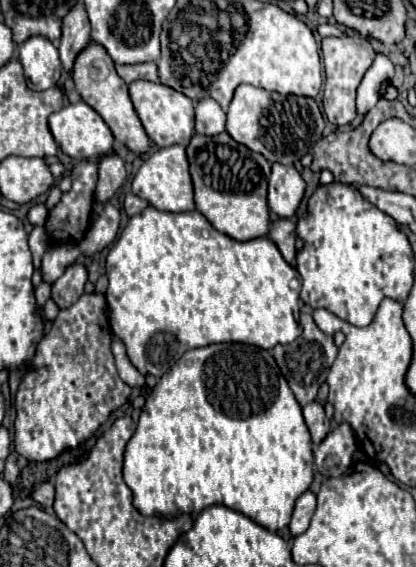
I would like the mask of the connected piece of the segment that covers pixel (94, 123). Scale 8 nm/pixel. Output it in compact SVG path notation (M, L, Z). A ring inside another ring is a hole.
M76 102L76 104L64 106L62 110L54 112L48 118L48 124L50 124L50 132L52 132L54 140L58 142L58 146L62 148L62 152L76 160L100 158L112 148L112 142L114 142L114 136L112 136L110 128L106 126L106 122L86 102Z

